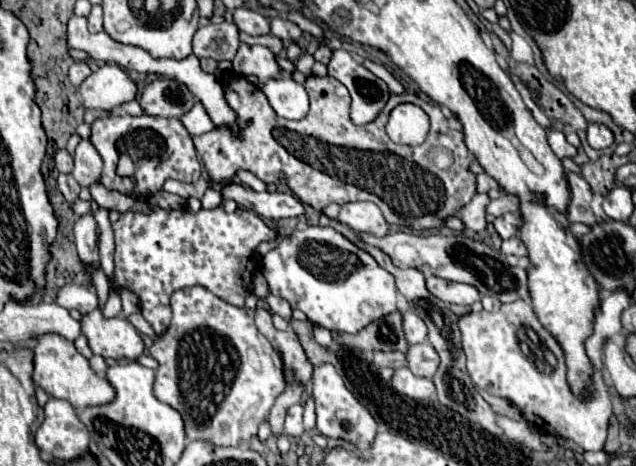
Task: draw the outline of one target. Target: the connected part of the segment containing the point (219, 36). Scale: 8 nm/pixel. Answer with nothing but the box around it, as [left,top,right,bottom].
[192,22,240,60]

